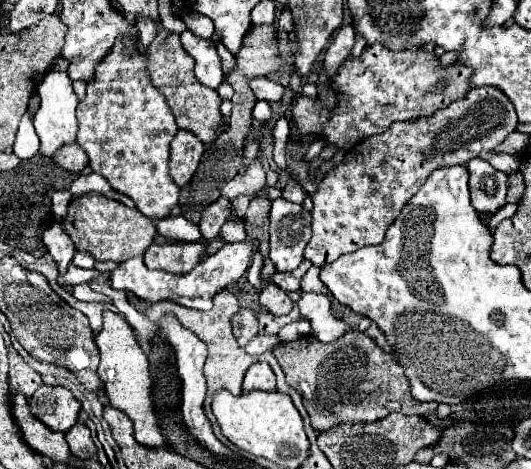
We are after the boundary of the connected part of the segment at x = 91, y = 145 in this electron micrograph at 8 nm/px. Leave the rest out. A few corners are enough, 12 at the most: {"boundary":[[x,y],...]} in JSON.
{"boundary":[[118,38],[78,104],[76,144],[148,218],[180,188],[178,132],[146,50]]}

